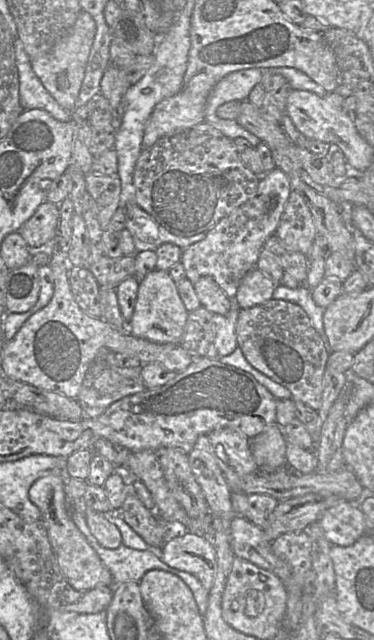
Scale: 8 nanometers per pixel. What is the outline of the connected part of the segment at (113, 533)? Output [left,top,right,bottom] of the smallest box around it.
[68,499,122,549]

